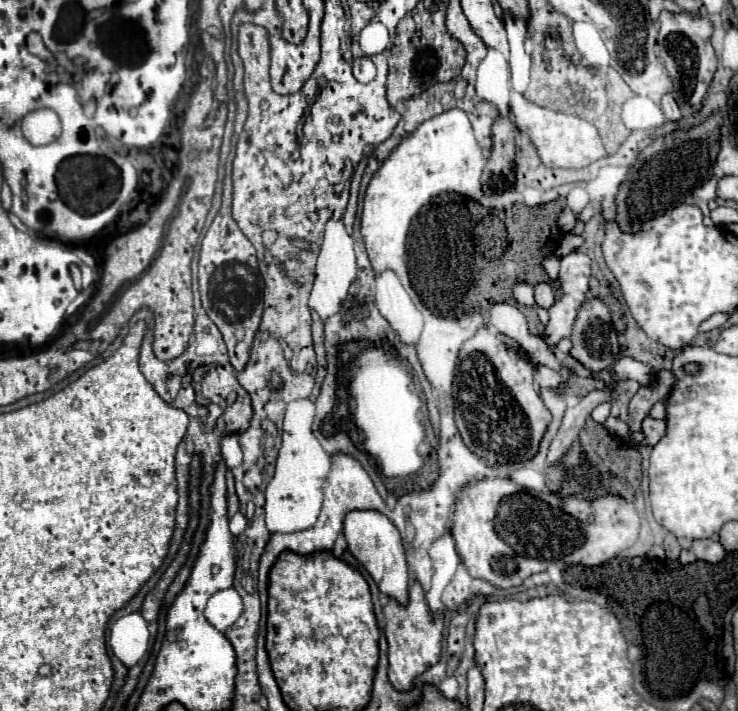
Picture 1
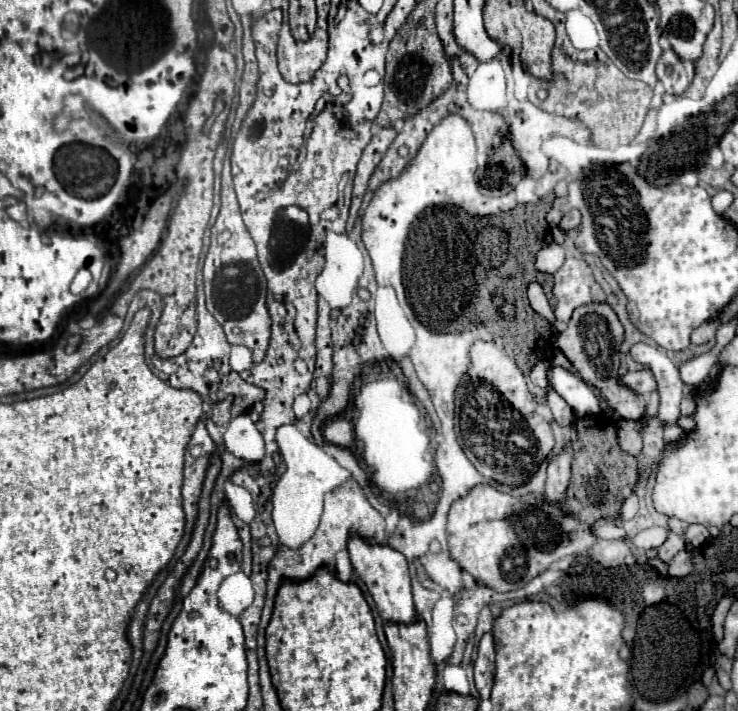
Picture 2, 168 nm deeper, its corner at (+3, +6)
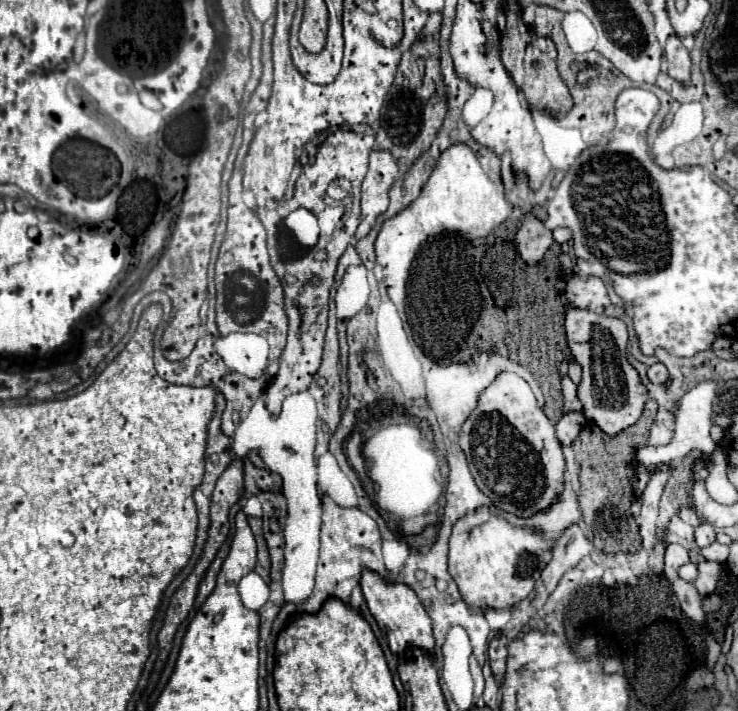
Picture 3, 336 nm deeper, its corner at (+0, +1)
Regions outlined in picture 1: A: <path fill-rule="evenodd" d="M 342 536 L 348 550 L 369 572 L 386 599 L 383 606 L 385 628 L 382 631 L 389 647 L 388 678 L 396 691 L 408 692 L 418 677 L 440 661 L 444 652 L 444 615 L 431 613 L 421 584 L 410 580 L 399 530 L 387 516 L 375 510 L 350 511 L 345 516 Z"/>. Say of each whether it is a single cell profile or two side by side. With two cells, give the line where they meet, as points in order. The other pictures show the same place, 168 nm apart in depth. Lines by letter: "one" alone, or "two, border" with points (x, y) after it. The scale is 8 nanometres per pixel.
A: two, border (410, 580), (407, 603), (401, 604), (391, 597), (386, 599)

